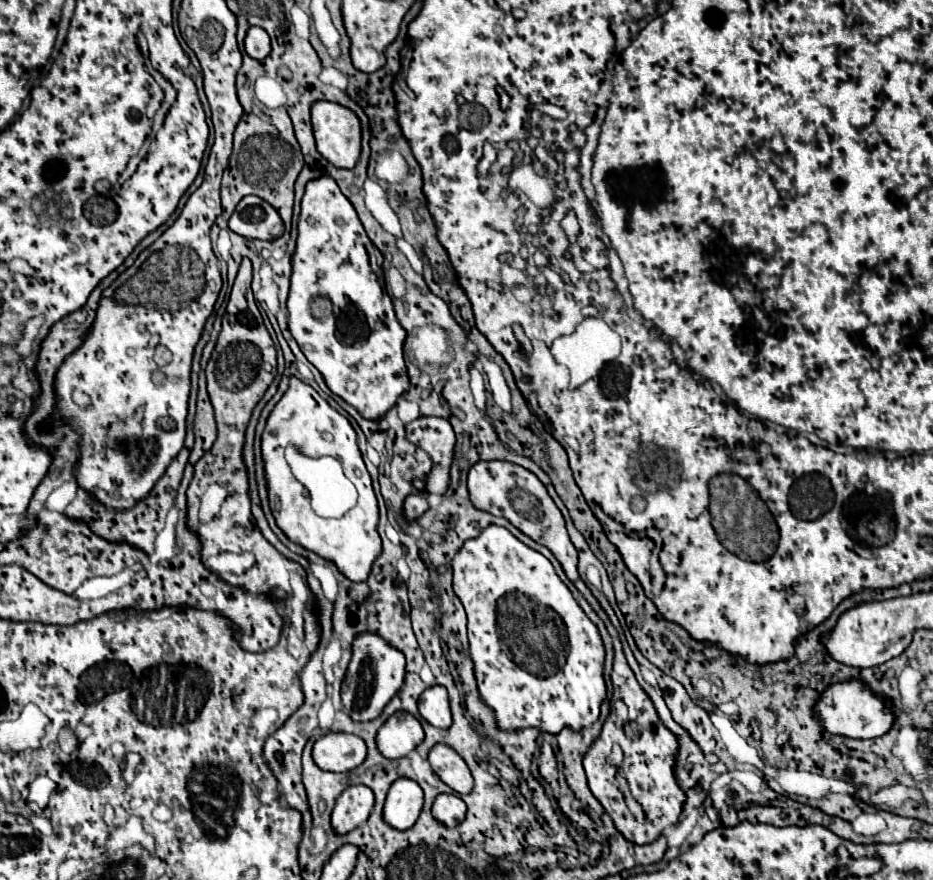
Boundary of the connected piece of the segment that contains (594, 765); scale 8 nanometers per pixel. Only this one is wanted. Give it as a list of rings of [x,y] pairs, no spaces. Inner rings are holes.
[[[615,630],[611,634],[615,636],[613,638],[615,660],[613,660],[613,672],[611,672],[611,680],[613,680],[611,712],[603,724],[599,738],[593,742],[593,746],[585,754],[583,768],[587,772],[591,792],[603,804],[605,812],[611,814],[617,830],[621,834],[625,834],[625,838],[629,838],[631,842],[649,844],[649,842],[657,840],[663,830],[667,830],[669,826],[675,826],[683,812],[683,804],[685,804],[687,796],[675,778],[679,740],[669,728],[665,728],[649,694],[639,686],[633,670],[629,668],[629,664],[625,660],[625,654],[623,654],[623,648],[621,648],[621,642],[619,642]],[[615,742],[623,748],[623,754],[625,754],[625,760],[621,764],[621,774],[629,780],[633,796],[639,800],[639,804],[645,810],[647,820],[643,824],[637,822],[635,816],[629,812],[623,792],[619,790],[619,784],[617,784],[617,768],[607,762],[609,750]]]

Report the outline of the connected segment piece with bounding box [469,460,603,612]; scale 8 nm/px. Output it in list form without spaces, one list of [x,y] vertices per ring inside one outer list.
[[[483,460],[483,462],[477,462],[469,470],[469,494],[471,494],[471,502],[473,502],[475,508],[485,510],[485,512],[495,514],[495,516],[505,516],[523,534],[527,534],[535,542],[547,546],[555,554],[555,558],[561,562],[561,566],[565,568],[567,578],[577,586],[577,590],[591,604],[591,608],[595,612],[603,612],[599,602],[593,598],[589,588],[579,578],[577,550],[569,540],[563,514],[559,512],[559,508],[555,506],[555,502],[551,500],[551,496],[547,494],[545,486],[539,482],[537,476],[533,476],[525,468],[521,468],[517,464],[511,464],[511,462],[505,462],[505,460]]]

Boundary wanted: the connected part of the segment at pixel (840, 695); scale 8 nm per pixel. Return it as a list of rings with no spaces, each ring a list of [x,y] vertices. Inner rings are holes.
[[[851,678],[851,680],[835,682],[835,684],[827,686],[819,694],[813,710],[815,710],[821,726],[825,728],[825,732],[829,732],[833,736],[857,738],[857,740],[877,738],[877,736],[887,734],[895,724],[893,700],[877,694],[875,690],[869,688],[867,682],[863,682],[859,678]]]

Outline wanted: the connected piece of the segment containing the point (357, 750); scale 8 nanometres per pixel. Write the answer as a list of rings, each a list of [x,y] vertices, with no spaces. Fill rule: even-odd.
[[[329,732],[313,746],[313,760],[321,770],[349,772],[363,764],[367,756],[365,742],[355,734]]]

